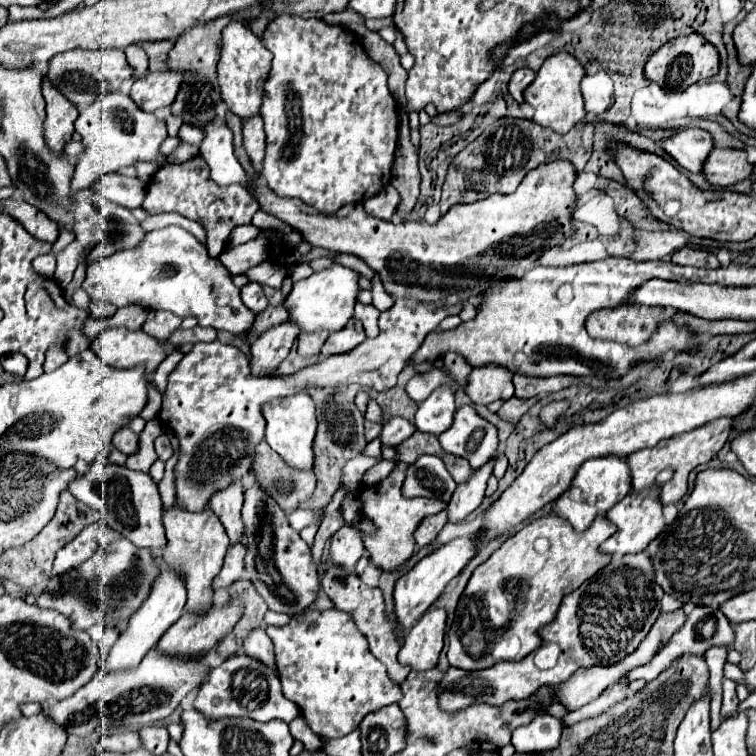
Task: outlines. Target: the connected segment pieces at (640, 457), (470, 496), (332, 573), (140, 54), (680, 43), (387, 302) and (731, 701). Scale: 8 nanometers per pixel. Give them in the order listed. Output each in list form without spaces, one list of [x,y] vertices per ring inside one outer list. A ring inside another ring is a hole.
[[[720,417],[720,419],[714,419],[710,423],[704,423],[702,427],[694,429],[694,431],[688,431],[684,435],[676,435],[672,439],[664,439],[662,443],[658,443],[652,449],[644,449],[644,451],[636,451],[636,455],[628,455],[626,461],[628,461],[628,467],[632,471],[632,489],[638,491],[642,487],[650,487],[652,481],[656,479],[656,475],[662,469],[674,467],[676,469],[674,479],[668,481],[662,487],[662,503],[668,505],[668,503],[680,501],[686,495],[686,491],[688,491],[688,475],[690,475],[690,471],[696,469],[702,463],[708,463],[714,455],[718,455],[718,451],[728,441],[728,435],[730,435],[732,427],[734,427],[734,419],[732,417]]]
[[[496,455],[488,463],[484,463],[480,469],[476,469],[468,481],[458,485],[458,489],[454,491],[454,497],[450,501],[450,507],[448,507],[450,523],[462,521],[466,515],[470,515],[482,503],[486,481],[490,479],[492,469],[494,469],[494,459],[496,459]]]
[[[332,567],[326,577],[322,579],[322,589],[324,593],[330,597],[330,601],[334,603],[336,609],[340,611],[348,611],[354,615],[356,619],[356,625],[358,629],[362,631],[362,635],[368,639],[370,643],[370,651],[374,657],[378,657],[386,669],[388,669],[388,675],[394,679],[394,683],[402,683],[410,669],[408,667],[402,667],[398,663],[398,651],[402,649],[402,637],[398,633],[394,633],[394,623],[388,621],[386,617],[386,607],[384,607],[384,597],[382,597],[382,591],[380,589],[372,589],[372,587],[366,587],[356,575],[350,575],[348,571],[344,571],[342,567]]]
[[[128,45],[128,47],[124,49],[124,53],[126,53],[126,61],[128,61],[128,65],[134,69],[132,79],[142,77],[142,75],[148,71],[148,57],[146,57],[146,53],[144,53],[142,49],[134,47],[134,45]]]
[[[696,33],[668,41],[648,59],[644,67],[644,77],[648,81],[658,83],[666,91],[682,91],[702,79],[710,79],[716,73],[718,73],[718,51],[702,35]]]
[[[376,275],[374,281],[372,281],[372,297],[374,297],[372,303],[374,303],[380,311],[386,311],[386,309],[390,309],[390,307],[394,305],[394,299],[384,291],[384,287],[382,287],[378,275]]]
[[[724,679],[724,685],[722,685],[722,709],[720,709],[722,719],[728,719],[736,711],[736,705],[738,705],[736,683]]]

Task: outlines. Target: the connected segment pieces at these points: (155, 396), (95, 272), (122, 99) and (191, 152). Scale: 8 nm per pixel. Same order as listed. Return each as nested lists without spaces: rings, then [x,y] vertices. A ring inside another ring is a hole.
[[[152,385],[152,391],[150,391],[150,395],[148,395],[148,403],[146,403],[144,411],[140,413],[140,417],[142,417],[144,421],[156,419],[156,417],[158,417],[158,411],[160,411],[160,407],[162,407],[162,397],[160,397],[160,393],[158,393],[156,385]]]
[[[176,225],[144,235],[142,243],[134,249],[92,261],[86,269],[82,289],[92,299],[108,301],[116,307],[140,305],[146,309],[164,309],[178,317],[196,317],[200,327],[214,327],[232,335],[246,335],[256,319],[256,313],[244,307],[240,289],[232,283],[232,275],[224,265],[218,259],[208,259],[204,245]],[[218,299],[230,299],[230,303],[222,307]]]
[[[120,91],[100,95],[92,105],[80,109],[74,127],[76,133],[82,137],[86,151],[80,163],[76,163],[70,191],[86,189],[102,175],[118,171],[126,165],[134,165],[140,161],[160,161],[162,165],[166,163],[158,151],[160,143],[168,137],[166,123],[162,119],[156,119],[156,115],[142,111],[130,95],[124,95]]]
[[[183,142],[167,156],[167,162],[180,164],[194,156],[196,156],[196,146]]]

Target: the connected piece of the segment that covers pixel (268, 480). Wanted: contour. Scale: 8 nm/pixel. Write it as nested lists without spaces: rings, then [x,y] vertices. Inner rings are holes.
[[[260,441],[252,461],[252,473],[256,475],[260,487],[286,511],[294,511],[302,501],[306,501],[314,487],[316,477],[312,471],[300,471],[288,467],[266,441]]]

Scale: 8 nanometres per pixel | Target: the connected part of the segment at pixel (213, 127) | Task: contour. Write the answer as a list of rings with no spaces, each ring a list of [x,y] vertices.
[[[218,117],[206,123],[202,131],[204,131],[204,139],[200,143],[200,155],[208,163],[212,171],[212,179],[218,185],[240,183],[244,187],[244,179],[248,177],[234,157],[232,131]]]

